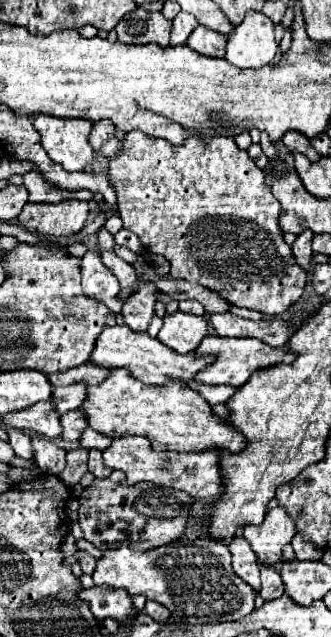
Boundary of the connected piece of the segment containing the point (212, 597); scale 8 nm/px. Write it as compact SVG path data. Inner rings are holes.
M189 525L181 539L151 551L131 551L129 547L103 551L93 573L95 585L123 587L129 595L145 595L161 603L179 621L191 617L245 617L253 611L255 591L241 581L231 567L231 553L225 543L205 535L197 525Z

